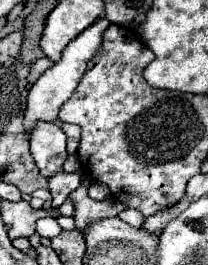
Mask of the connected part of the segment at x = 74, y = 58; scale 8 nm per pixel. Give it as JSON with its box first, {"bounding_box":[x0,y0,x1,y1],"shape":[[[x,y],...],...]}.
{"bounding_box":[24,16,110,132],"shape":[[[100,16],[96,22],[92,22],[86,30],[82,30],[82,32],[64,48],[62,58],[34,82],[34,86],[32,86],[30,92],[28,92],[28,108],[26,108],[26,114],[24,114],[24,128],[26,128],[26,132],[30,132],[32,126],[34,126],[38,120],[52,122],[52,120],[58,116],[60,106],[68,100],[68,96],[70,96],[72,90],[76,88],[78,80],[82,78],[84,70],[88,68],[88,62],[100,52],[102,34],[104,34],[104,30],[106,30],[108,26],[110,26],[110,22],[106,20],[106,16]]]}

